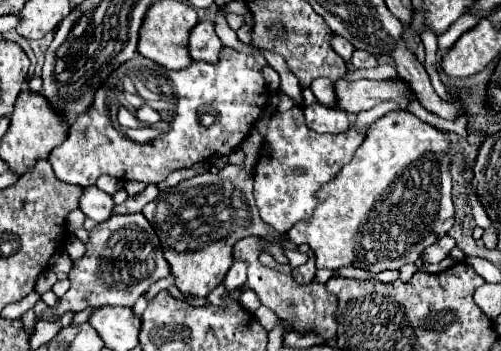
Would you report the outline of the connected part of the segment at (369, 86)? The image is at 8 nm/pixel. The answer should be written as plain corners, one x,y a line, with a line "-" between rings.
339,79
333,83
335,89
335,105
341,107
341,111
349,111
351,115
371,109
377,103
383,101
395,101
401,105
401,109
407,107
407,99
413,97
411,89
401,81
345,81

